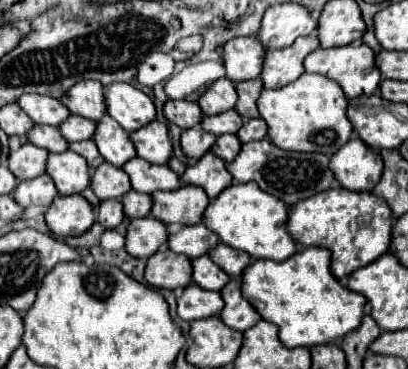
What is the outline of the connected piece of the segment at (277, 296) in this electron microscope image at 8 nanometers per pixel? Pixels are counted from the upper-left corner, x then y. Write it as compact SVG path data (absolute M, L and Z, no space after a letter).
M299 248L297 254L287 258L285 262L273 262L273 260L255 260L251 262L243 274L241 274L241 294L245 300L251 302L251 306L259 312L259 316L267 322L273 322L279 328L279 340L285 348L313 348L319 344L339 344L339 340L355 330L361 324L363 318L363 306L367 304L367 298L345 290L335 276L329 270L331 252L325 248Z

